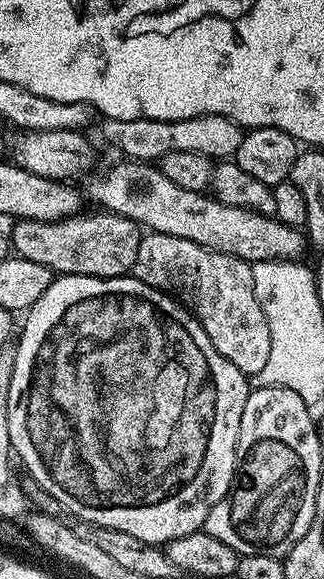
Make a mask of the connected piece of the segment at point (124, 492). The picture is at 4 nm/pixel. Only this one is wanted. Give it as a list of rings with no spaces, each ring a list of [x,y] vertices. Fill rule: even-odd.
[[[126,276],[121,279],[120,284],[107,288],[106,295],[99,295],[99,304],[97,306],[85,306],[82,303],[75,304],[63,315],[49,336],[63,336],[63,340],[55,340],[55,342],[59,342],[59,344],[65,346],[65,348],[47,348],[49,352],[81,352],[81,354],[89,354],[89,364],[77,364],[73,368],[73,372],[71,372],[71,380],[67,380],[67,374],[65,374],[65,378],[59,378],[59,382],[55,384],[55,386],[65,386],[63,392],[67,390],[63,396],[55,396],[55,398],[63,398],[63,400],[59,400],[59,404],[67,412],[71,412],[75,418],[79,418],[77,440],[81,442],[81,446],[75,448],[77,454],[79,454],[75,460],[73,458],[71,460],[51,460],[51,464],[55,464],[55,468],[57,468],[55,472],[49,472],[49,475],[53,477],[57,485],[56,505],[66,506],[70,510],[68,513],[72,517],[80,518],[83,522],[90,522],[96,526],[111,528],[112,530],[122,530],[123,532],[127,532],[127,536],[135,536],[135,540],[143,540],[150,544],[164,544],[175,540],[179,536],[198,533],[204,527],[201,525],[204,524],[205,519],[211,514],[210,505],[206,501],[201,500],[201,508],[192,507],[191,510],[185,508],[183,514],[181,514],[181,510],[175,504],[167,504],[167,508],[161,508],[161,504],[163,504],[163,500],[178,497],[181,489],[185,490],[188,487],[192,471],[196,470],[199,461],[205,458],[202,449],[204,445],[205,420],[196,418],[195,416],[185,416],[180,420],[171,421],[171,412],[176,410],[176,408],[196,405],[198,409],[207,411],[212,405],[212,388],[197,388],[199,384],[208,384],[207,372],[195,372],[195,370],[207,370],[209,366],[216,365],[217,349],[211,344],[207,332],[203,332],[200,322],[181,305],[180,301],[174,300],[170,295],[163,293],[162,290],[156,290],[147,284],[143,284],[135,277]],[[119,336],[141,336],[143,342],[137,344],[137,354],[133,354],[133,350],[127,350],[125,344],[119,344],[117,342]],[[147,336],[149,336],[149,340],[151,340],[151,336],[157,336],[159,340],[161,340],[161,336],[167,336],[167,342],[163,342],[163,340],[161,342],[147,342]],[[97,340],[101,344],[105,344],[107,348],[103,350],[101,344],[97,346]]]

